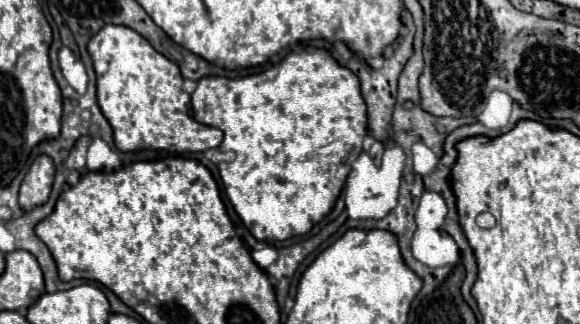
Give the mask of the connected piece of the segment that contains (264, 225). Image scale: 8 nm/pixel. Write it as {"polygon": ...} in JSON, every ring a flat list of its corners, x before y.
{"polygon":[[303,47,297,55,283,57,273,69,261,73,233,79,203,77,191,93,191,105,199,123,219,127,225,133,219,149,235,153,233,161,219,163,225,193,251,235,268,243,307,233,333,209,349,165,361,155,367,135,367,107,357,75,341,67,327,49,317,47]]}

